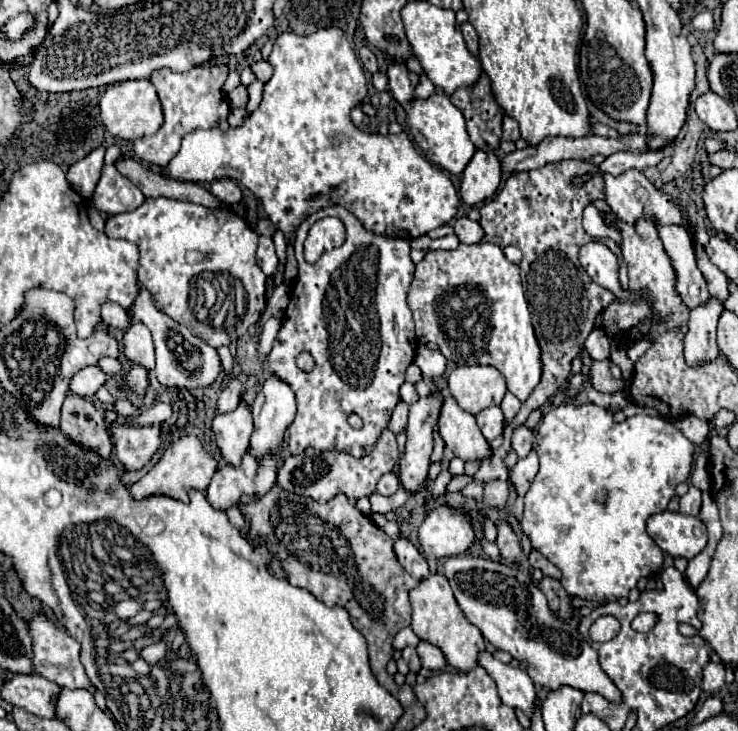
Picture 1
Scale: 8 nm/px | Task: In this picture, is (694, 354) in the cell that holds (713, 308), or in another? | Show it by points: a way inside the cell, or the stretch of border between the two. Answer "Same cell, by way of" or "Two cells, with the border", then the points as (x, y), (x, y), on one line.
Same cell, by way of (696, 347)

